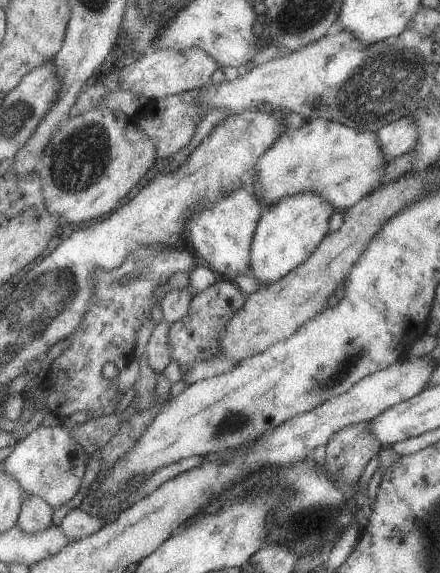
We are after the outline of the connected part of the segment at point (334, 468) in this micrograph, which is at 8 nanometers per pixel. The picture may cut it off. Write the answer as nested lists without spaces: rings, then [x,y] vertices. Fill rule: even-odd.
[[[367,422],[337,430],[326,446],[324,463],[331,480],[343,488],[354,489],[364,467],[381,448],[367,430]]]

